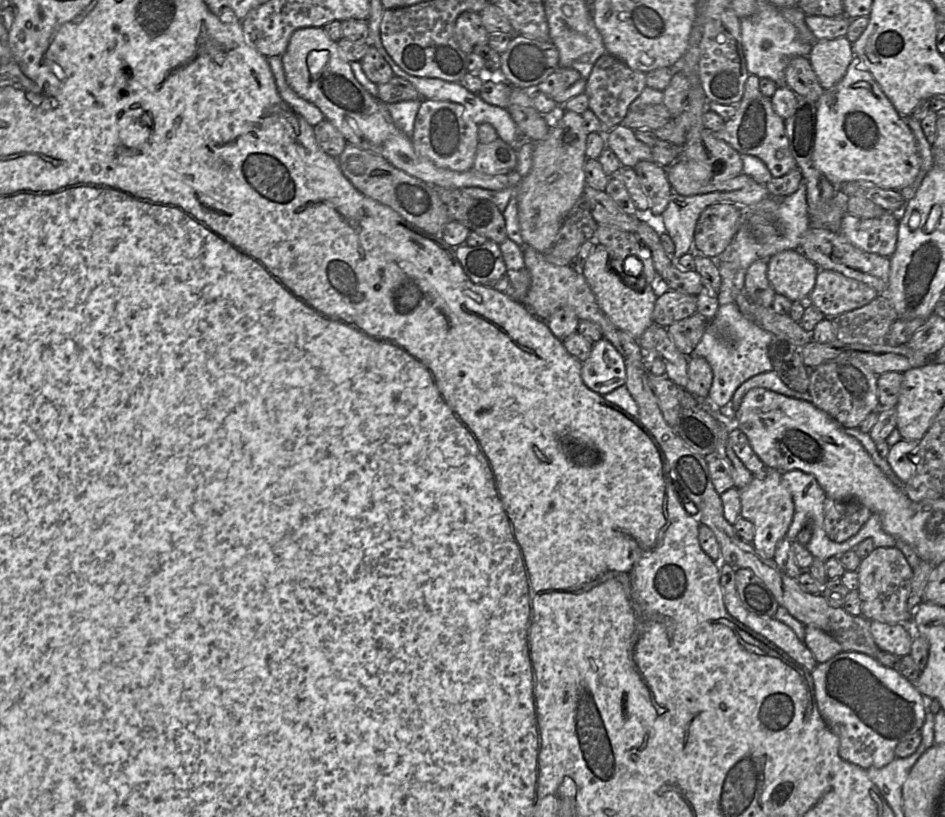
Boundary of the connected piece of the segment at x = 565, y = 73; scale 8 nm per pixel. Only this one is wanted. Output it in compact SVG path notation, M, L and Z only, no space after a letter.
M557 68L543 83L536 87L559 104L564 105L569 99L583 93L587 80L575 69Z

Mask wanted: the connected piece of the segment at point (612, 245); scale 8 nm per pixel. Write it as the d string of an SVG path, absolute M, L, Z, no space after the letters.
M598 225L594 241L606 247L612 270L622 276L625 273L623 267L626 257L635 256L642 262L643 270L640 275L632 277L644 277L647 285L658 285L658 275L651 251L639 239L636 232L628 232L608 225Z

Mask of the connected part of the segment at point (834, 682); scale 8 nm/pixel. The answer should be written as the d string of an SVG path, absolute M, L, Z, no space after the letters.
M841 652L810 672L818 711L840 740L843 760L869 768L881 768L896 758L897 745L920 732L926 716L926 698L897 670L859 652Z

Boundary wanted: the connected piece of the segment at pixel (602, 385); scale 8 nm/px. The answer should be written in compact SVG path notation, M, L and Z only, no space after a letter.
M605 338L593 343L590 356L582 362L584 384L599 395L625 385L626 365L623 356Z

